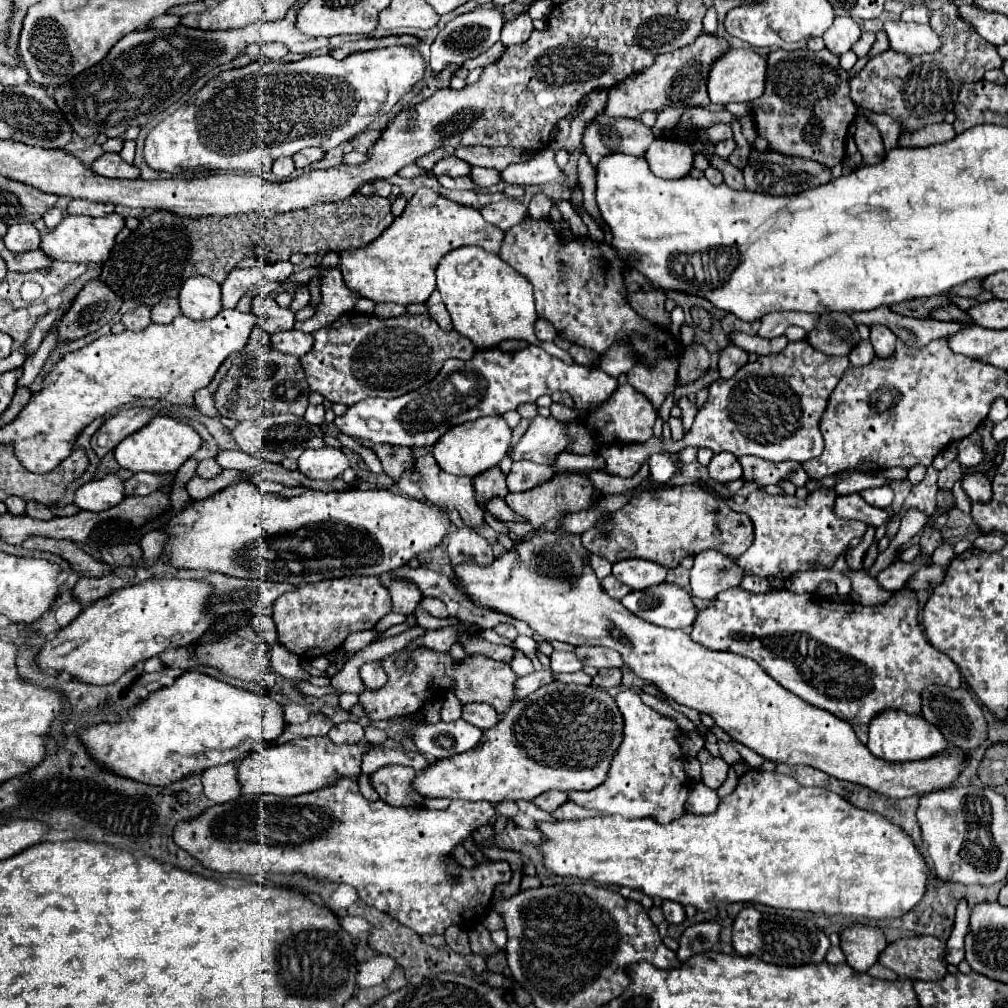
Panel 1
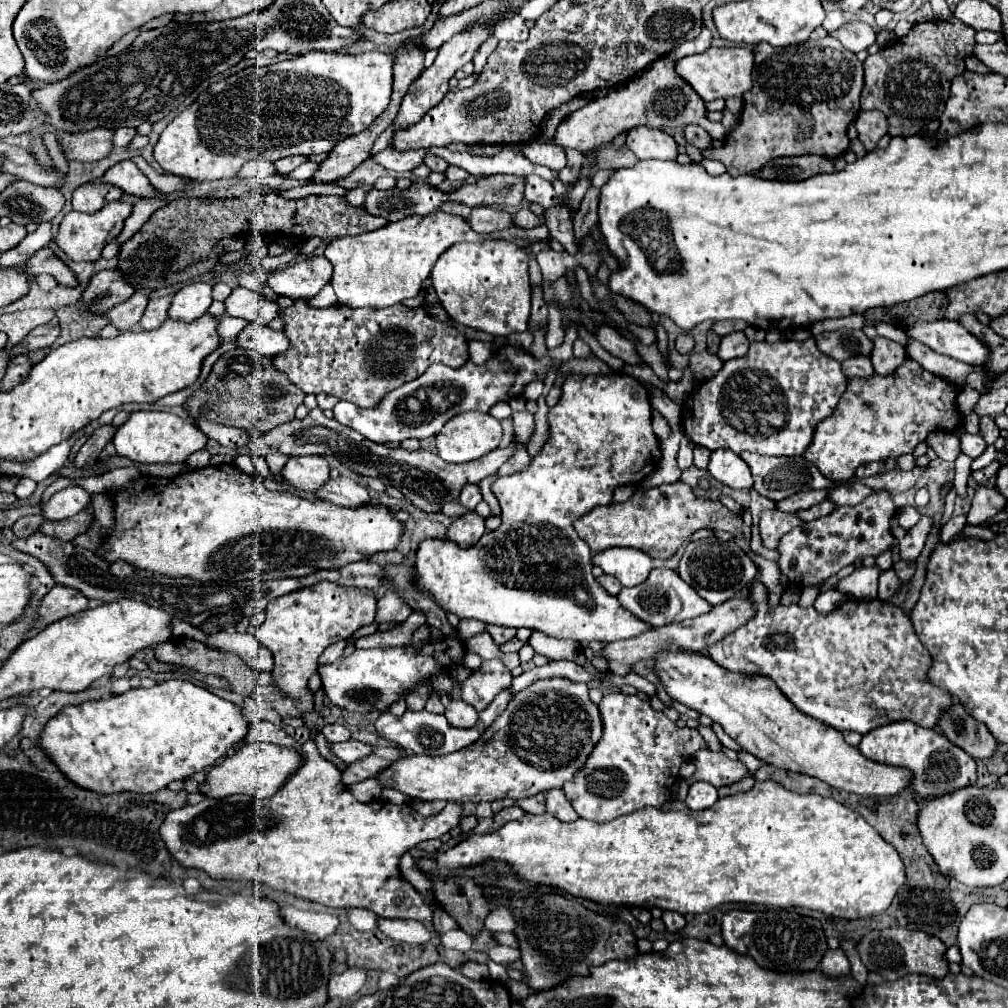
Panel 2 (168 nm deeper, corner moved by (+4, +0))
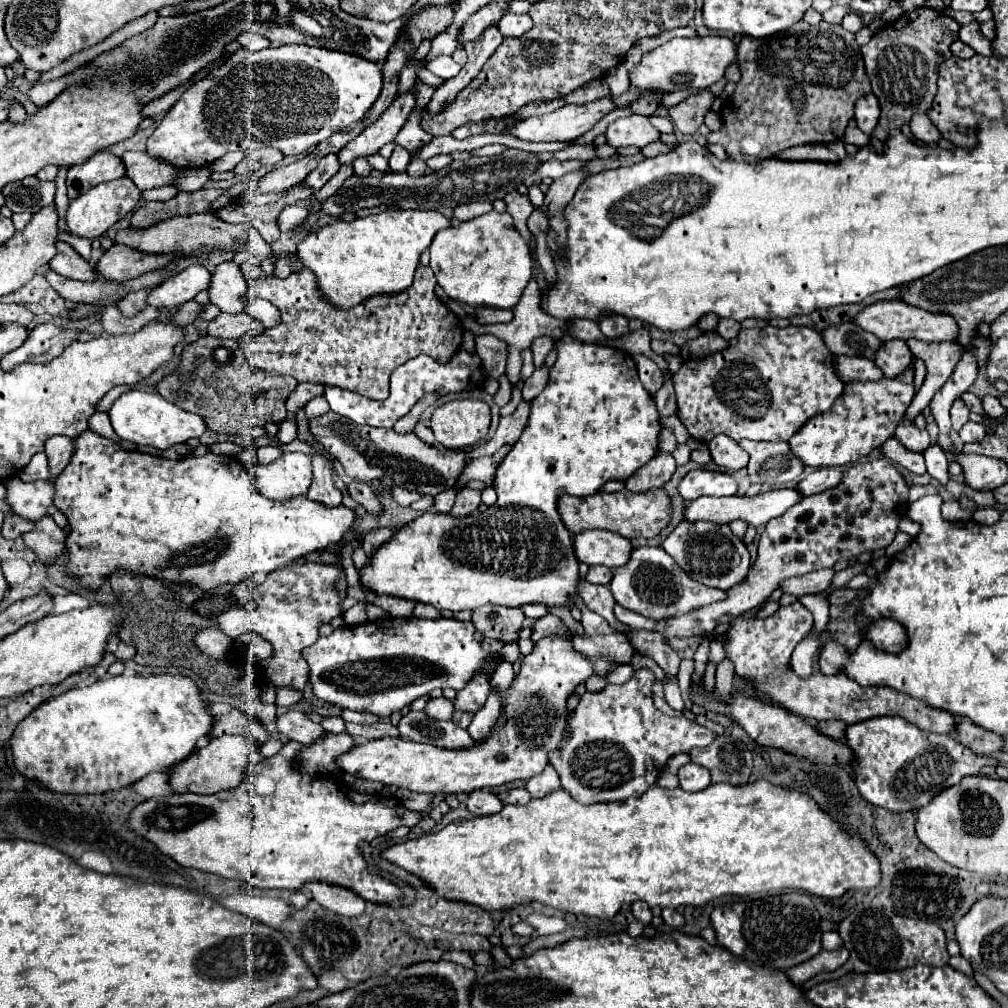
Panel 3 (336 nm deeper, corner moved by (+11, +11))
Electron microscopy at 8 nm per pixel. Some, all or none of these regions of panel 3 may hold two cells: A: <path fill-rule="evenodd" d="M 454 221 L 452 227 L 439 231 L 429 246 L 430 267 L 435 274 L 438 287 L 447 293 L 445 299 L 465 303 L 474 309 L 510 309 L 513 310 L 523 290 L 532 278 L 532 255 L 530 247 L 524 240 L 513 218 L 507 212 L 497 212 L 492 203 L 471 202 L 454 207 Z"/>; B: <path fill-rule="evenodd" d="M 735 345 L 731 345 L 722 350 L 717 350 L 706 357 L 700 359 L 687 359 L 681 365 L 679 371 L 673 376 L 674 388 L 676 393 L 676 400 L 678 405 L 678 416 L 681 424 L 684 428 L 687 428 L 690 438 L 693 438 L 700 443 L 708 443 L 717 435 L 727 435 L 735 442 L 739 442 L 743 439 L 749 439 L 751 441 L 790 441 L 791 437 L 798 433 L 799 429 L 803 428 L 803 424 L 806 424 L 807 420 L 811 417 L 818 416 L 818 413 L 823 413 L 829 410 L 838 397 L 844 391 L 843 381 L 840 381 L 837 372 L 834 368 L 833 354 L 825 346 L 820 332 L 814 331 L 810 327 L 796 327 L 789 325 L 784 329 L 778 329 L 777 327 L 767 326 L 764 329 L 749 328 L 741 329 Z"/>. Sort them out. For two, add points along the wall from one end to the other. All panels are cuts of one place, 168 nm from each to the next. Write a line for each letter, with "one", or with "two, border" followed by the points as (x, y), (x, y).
A: two, border (494, 210), (479, 214), (469, 220), (454, 221)
B: one

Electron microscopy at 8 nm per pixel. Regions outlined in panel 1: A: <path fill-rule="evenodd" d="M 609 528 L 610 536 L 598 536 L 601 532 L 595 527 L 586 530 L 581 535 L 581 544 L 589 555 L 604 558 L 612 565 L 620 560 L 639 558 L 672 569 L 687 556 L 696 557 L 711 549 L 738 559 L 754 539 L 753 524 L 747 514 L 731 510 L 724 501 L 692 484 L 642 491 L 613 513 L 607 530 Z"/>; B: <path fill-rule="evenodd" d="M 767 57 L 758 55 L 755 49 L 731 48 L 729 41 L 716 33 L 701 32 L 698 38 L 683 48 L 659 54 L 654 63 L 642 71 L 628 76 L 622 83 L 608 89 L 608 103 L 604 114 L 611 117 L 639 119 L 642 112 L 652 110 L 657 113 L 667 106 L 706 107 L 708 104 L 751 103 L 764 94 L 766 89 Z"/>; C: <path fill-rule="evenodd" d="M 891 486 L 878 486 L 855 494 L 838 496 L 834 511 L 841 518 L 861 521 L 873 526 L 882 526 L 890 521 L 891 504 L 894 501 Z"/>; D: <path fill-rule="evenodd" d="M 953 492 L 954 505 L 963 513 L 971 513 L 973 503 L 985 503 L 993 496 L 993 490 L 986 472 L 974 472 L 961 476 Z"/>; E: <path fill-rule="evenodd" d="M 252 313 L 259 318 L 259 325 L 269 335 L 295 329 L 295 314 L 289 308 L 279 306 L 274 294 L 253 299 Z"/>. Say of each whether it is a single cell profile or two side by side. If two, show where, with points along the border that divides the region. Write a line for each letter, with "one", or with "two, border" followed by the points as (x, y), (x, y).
A: one
B: two, border (731, 49), (722, 55), (710, 69), (706, 91), (711, 101)
C: two, border (860, 493), (871, 505), (888, 510)
D: two, border (962, 476), (960, 487), (972, 503)
E: one

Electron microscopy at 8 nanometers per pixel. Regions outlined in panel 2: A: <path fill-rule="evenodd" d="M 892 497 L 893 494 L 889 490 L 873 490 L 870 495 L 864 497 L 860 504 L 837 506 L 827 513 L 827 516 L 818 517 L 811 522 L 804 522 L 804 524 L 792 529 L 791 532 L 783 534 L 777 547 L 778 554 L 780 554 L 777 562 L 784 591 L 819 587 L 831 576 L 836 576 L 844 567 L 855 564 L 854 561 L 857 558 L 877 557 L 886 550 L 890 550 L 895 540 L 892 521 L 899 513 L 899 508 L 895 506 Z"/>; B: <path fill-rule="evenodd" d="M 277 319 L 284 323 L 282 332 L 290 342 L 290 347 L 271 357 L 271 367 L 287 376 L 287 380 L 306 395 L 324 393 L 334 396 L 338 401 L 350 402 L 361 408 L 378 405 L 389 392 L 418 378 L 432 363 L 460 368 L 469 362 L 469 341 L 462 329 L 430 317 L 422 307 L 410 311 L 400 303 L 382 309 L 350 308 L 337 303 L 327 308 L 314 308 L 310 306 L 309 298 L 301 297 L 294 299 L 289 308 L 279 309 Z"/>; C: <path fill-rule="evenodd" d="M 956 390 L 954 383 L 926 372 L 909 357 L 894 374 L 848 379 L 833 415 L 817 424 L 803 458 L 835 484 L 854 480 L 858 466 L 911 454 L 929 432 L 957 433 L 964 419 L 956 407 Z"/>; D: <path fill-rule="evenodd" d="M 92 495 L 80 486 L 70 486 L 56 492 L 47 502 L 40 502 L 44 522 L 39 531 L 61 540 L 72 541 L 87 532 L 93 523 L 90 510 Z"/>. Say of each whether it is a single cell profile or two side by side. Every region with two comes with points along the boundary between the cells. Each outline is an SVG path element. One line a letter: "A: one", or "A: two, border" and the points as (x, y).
A: one
B: one
C: one
D: two, border (89, 509), (79, 511), (64, 519), (44, 521)

